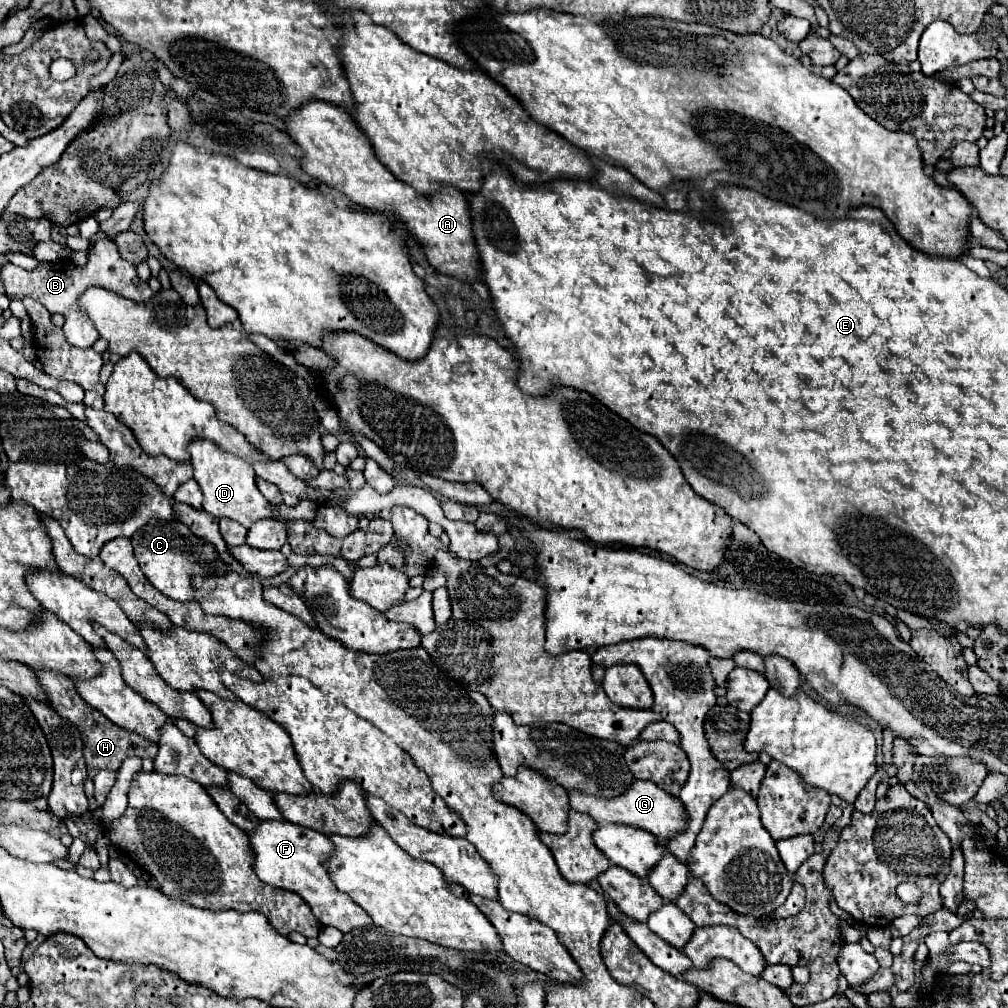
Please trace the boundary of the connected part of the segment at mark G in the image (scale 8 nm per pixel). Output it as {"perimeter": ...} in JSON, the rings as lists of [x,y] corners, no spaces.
{"perimeter":[[[635,781],[623,793],[623,797],[615,797],[615,799],[599,799],[593,795],[583,795],[583,793],[573,791],[573,793],[569,793],[569,801],[571,801],[571,809],[591,815],[597,823],[631,825],[631,827],[649,831],[663,841],[669,841],[687,829],[687,811],[683,807],[681,799],[665,793],[661,787],[657,787],[651,781]]]}

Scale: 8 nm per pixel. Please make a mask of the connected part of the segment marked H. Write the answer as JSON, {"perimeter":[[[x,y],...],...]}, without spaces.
{"perimeter":[[[35,671],[35,675],[39,677],[45,693],[47,693],[47,699],[51,703],[51,707],[63,717],[67,719],[71,725],[75,725],[83,737],[83,757],[87,761],[87,771],[89,771],[89,777],[93,779],[97,771],[101,769],[109,769],[109,771],[119,771],[121,763],[127,759],[127,757],[149,757],[149,759],[155,759],[157,755],[157,745],[143,739],[141,735],[135,735],[135,733],[129,733],[129,731],[123,731],[121,727],[117,727],[115,723],[111,723],[107,717],[103,717],[97,709],[93,709],[91,705],[87,705],[75,683],[69,679],[69,677],[63,677],[55,671]]]}

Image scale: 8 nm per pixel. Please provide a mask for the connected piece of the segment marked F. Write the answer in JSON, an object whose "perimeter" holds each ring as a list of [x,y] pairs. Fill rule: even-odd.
{"perimeter":[[[261,821],[261,825],[249,833],[251,849],[255,851],[255,873],[261,881],[297,893],[323,923],[343,933],[361,929],[373,923],[373,919],[353,903],[347,893],[341,893],[325,867],[329,855],[333,855],[333,843],[327,835],[311,831],[307,827],[289,821]]]}

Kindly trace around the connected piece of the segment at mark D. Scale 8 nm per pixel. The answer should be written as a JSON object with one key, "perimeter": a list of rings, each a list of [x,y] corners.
{"perimeter":[[[197,439],[189,445],[191,465],[193,465],[193,479],[199,483],[203,491],[203,511],[211,513],[215,519],[233,519],[243,527],[251,527],[259,519],[273,519],[273,505],[261,495],[255,485],[255,473],[251,465],[237,459],[235,455],[227,455],[219,451],[215,443],[207,439]]]}

